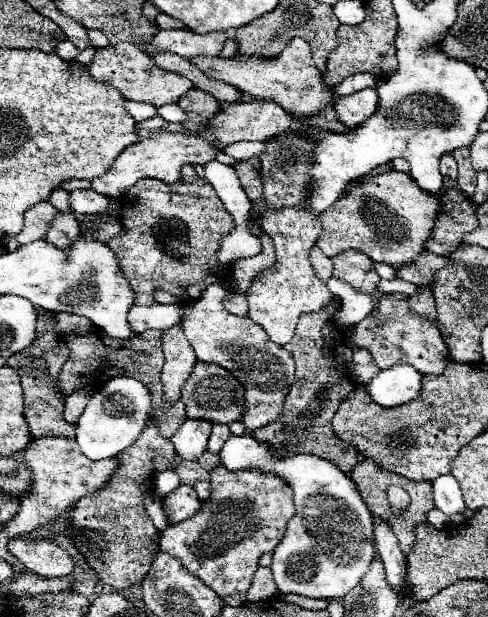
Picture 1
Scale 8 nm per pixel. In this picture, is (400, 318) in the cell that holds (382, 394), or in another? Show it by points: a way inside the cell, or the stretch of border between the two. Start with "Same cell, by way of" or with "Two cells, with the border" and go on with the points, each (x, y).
Two cells, with the border (381, 370), (386, 370), (399, 364), (408, 364), (412, 365), (422, 375)

